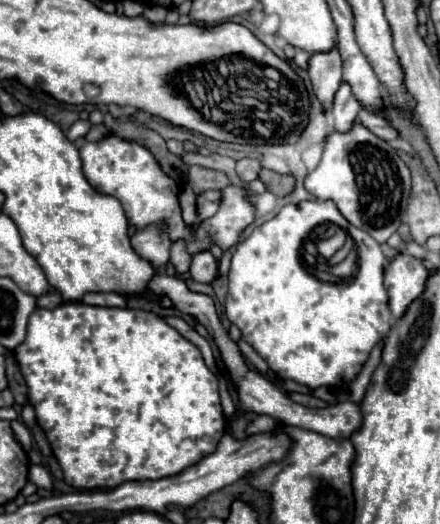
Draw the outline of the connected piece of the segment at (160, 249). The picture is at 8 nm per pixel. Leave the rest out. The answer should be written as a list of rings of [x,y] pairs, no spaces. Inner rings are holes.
[[[149,226],[145,230],[137,230],[131,236],[133,250],[147,260],[155,272],[165,272],[165,266],[169,262],[169,236],[163,234],[157,226]]]

